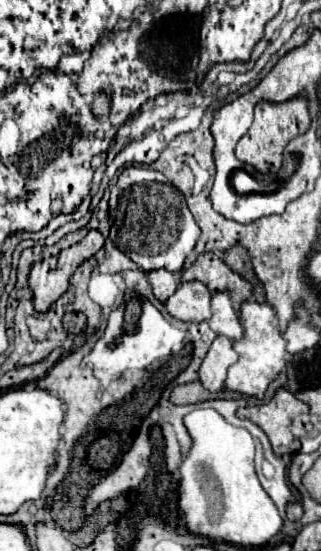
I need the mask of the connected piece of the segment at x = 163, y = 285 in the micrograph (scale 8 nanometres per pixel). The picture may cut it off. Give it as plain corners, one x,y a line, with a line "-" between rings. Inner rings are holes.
153,270
147,276
149,276
149,282
153,286
153,294
161,302
165,302
179,286
179,276
173,272
167,272
167,270

